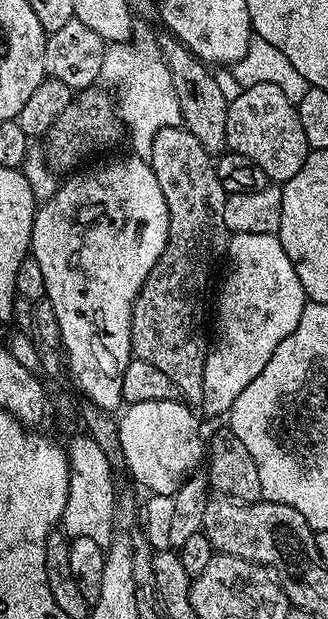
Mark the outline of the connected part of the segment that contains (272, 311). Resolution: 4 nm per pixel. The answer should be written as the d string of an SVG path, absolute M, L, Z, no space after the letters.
M235 234L229 239L228 269L216 296L216 337L210 340L202 374L202 409L208 416L227 417L238 394L262 374L274 350L298 326L306 297L294 265L282 250L279 235Z

